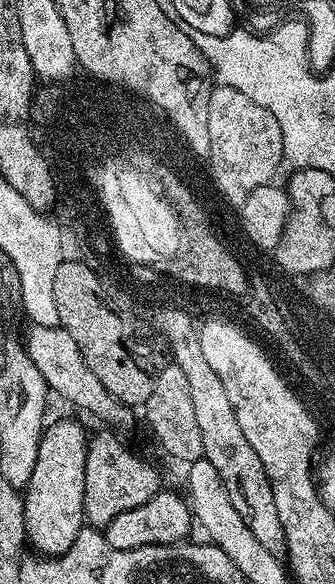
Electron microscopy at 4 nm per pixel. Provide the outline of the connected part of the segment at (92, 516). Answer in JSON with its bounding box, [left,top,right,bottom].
[84,428,163,528]

